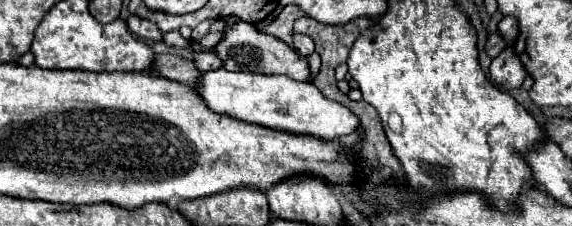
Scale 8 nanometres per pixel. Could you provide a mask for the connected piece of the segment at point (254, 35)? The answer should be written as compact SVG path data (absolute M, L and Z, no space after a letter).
M245 21L237 23L237 31L233 31L233 35L225 35L225 39L215 47L215 53L225 61L225 69L229 69L229 71L247 71L247 73L261 73L261 75L287 75L295 81L311 81L309 63L305 57L299 57L281 39L259 33L253 25L249 25Z

